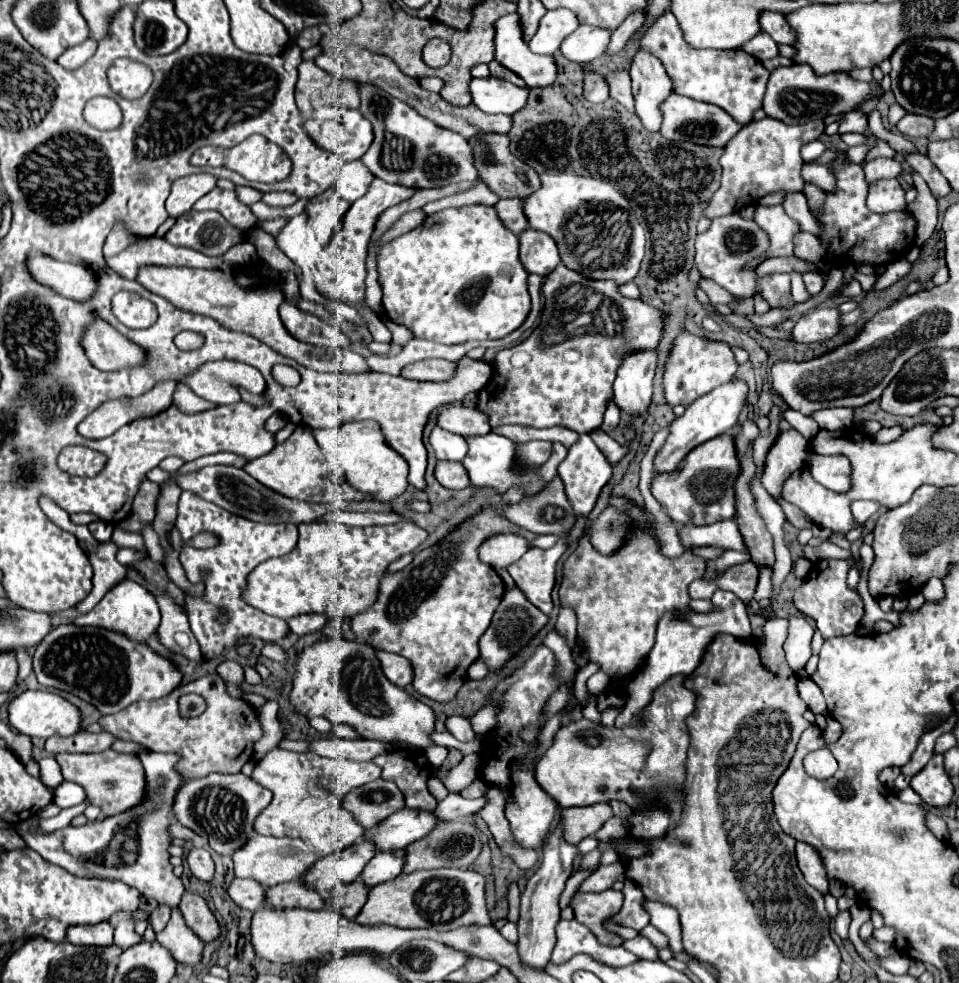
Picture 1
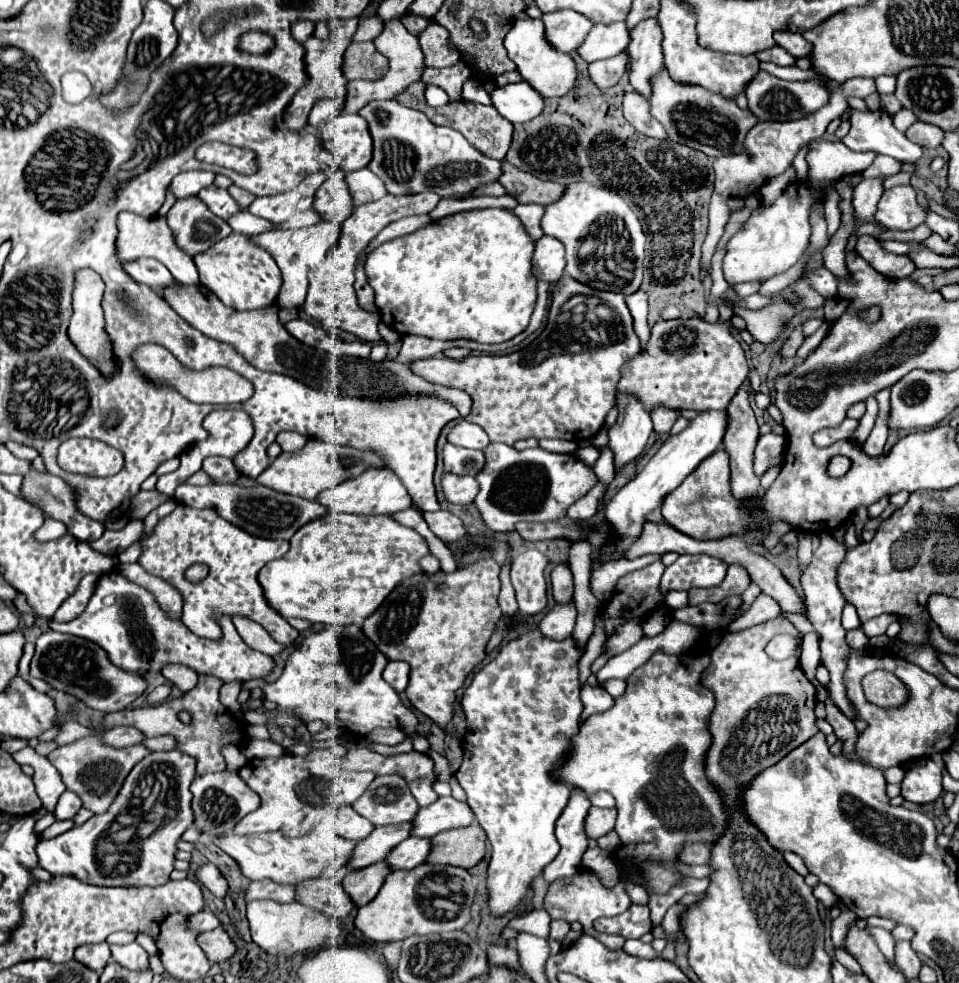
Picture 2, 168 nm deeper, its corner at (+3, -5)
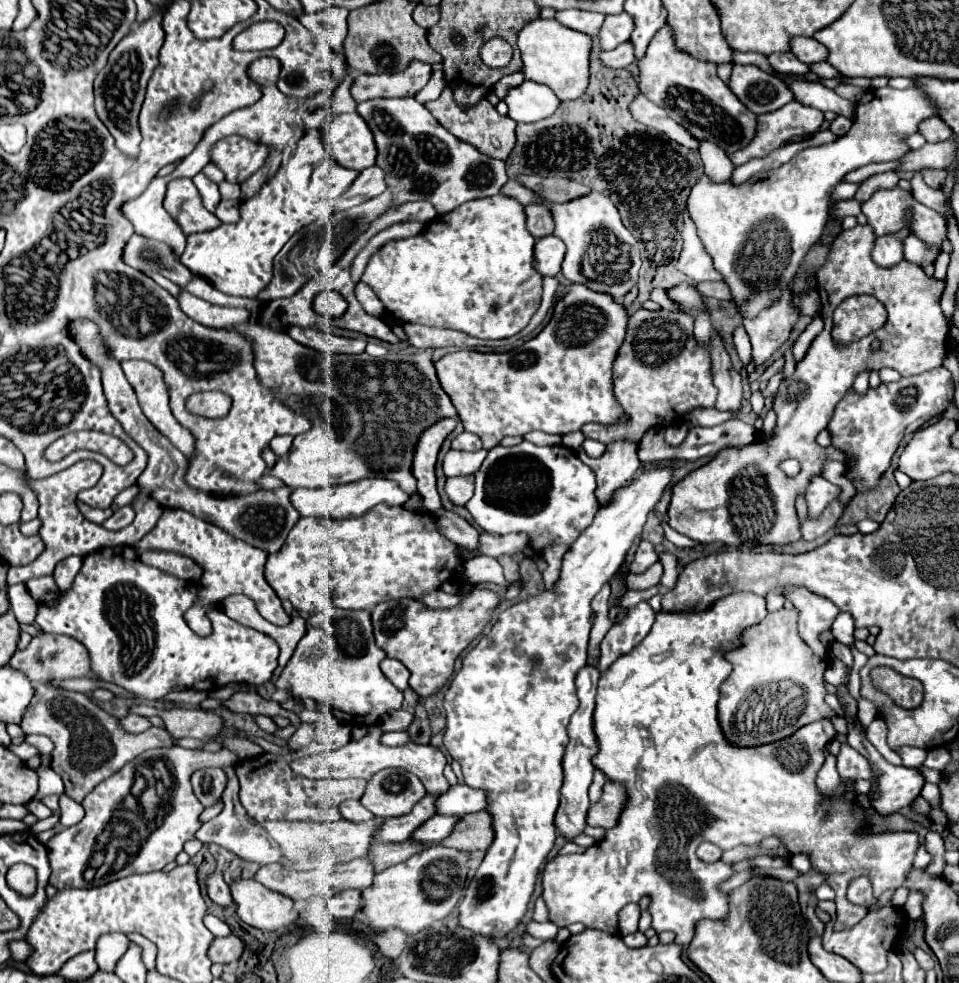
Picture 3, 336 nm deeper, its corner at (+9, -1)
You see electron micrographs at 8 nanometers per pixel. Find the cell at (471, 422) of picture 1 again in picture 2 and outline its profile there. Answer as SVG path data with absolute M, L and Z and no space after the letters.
M461 419L459 423L455 423L455 427L449 431L449 443L453 445L461 445L467 449L485 449L485 445L489 445L489 437L485 433L483 427L469 423L467 419Z

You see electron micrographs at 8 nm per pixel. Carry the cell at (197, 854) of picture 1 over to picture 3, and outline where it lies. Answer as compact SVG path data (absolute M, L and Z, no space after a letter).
M219 871L209 875L209 879L207 879L207 893L209 893L213 903L217 903L217 905L221 905L225 909L233 905L233 897L229 893L229 885L225 883L225 879L223 879L223 875Z

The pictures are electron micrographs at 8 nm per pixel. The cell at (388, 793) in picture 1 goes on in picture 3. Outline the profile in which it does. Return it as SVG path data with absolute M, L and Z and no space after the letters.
M383 769L367 781L361 803L375 817L387 819L409 813L425 793L423 783L413 773L403 769Z

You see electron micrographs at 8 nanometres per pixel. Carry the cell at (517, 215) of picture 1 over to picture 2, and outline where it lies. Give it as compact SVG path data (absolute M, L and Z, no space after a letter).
M517 205L513 209L513 215L519 217L519 221L525 225L525 231L529 233L529 237L533 241L537 241L539 237L543 237L541 227L539 227L541 213L543 213L543 205Z

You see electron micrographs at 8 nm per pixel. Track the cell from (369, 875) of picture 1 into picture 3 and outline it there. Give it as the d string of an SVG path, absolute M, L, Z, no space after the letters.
M437 815L437 817L431 817L431 821L425 821L415 833L413 837L417 841L423 841L423 843L441 843L445 837L451 835L453 827L457 825L459 817L451 815Z

